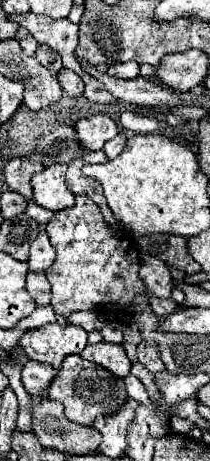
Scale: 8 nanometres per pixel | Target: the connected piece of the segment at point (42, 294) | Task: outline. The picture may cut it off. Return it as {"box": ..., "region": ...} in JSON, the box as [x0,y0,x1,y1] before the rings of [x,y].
{"box":[27,272,51,306],"region":[[[29,272],[27,274],[27,292],[31,294],[31,298],[37,306],[47,306],[51,302],[49,288],[51,286],[49,286],[45,274],[39,274],[39,272]]]}

